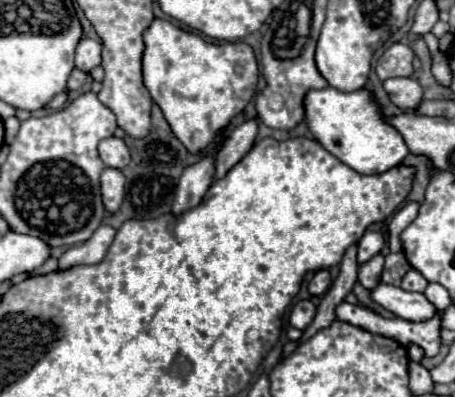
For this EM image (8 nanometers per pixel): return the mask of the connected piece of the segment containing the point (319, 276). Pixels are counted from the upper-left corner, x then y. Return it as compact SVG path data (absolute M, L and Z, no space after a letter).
M318 271L318 273L312 277L312 281L308 283L308 291L310 291L310 295L324 295L326 289L330 287L330 283L332 283L330 273L328 273L328 271Z

